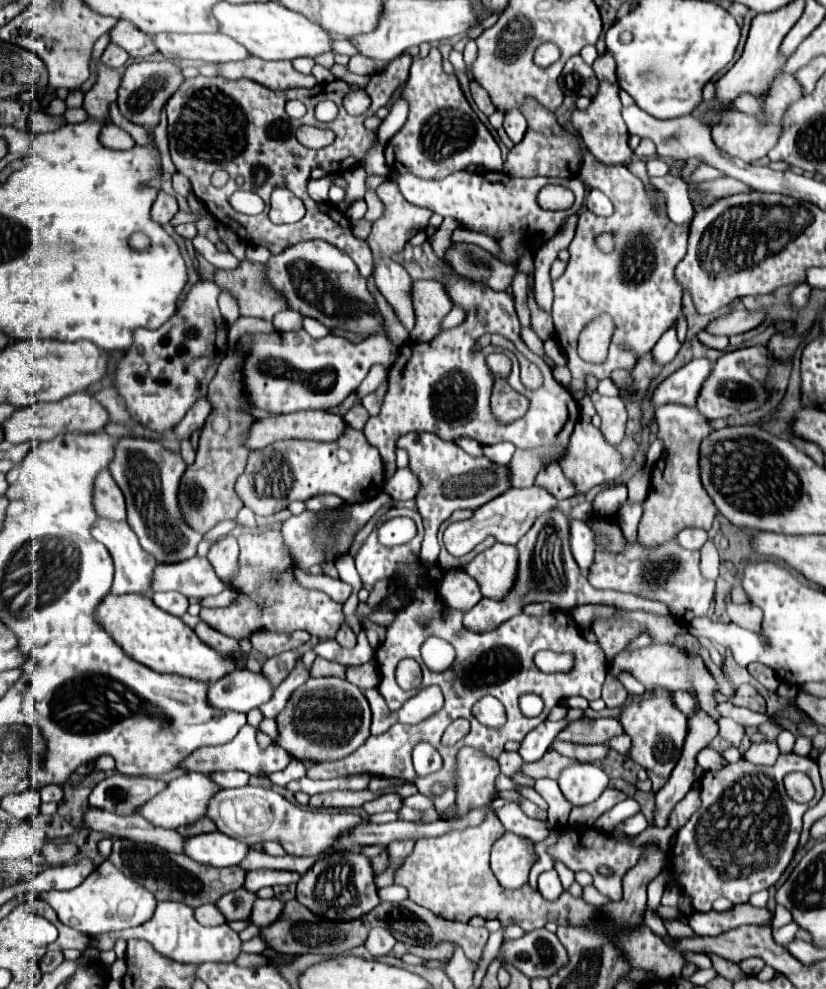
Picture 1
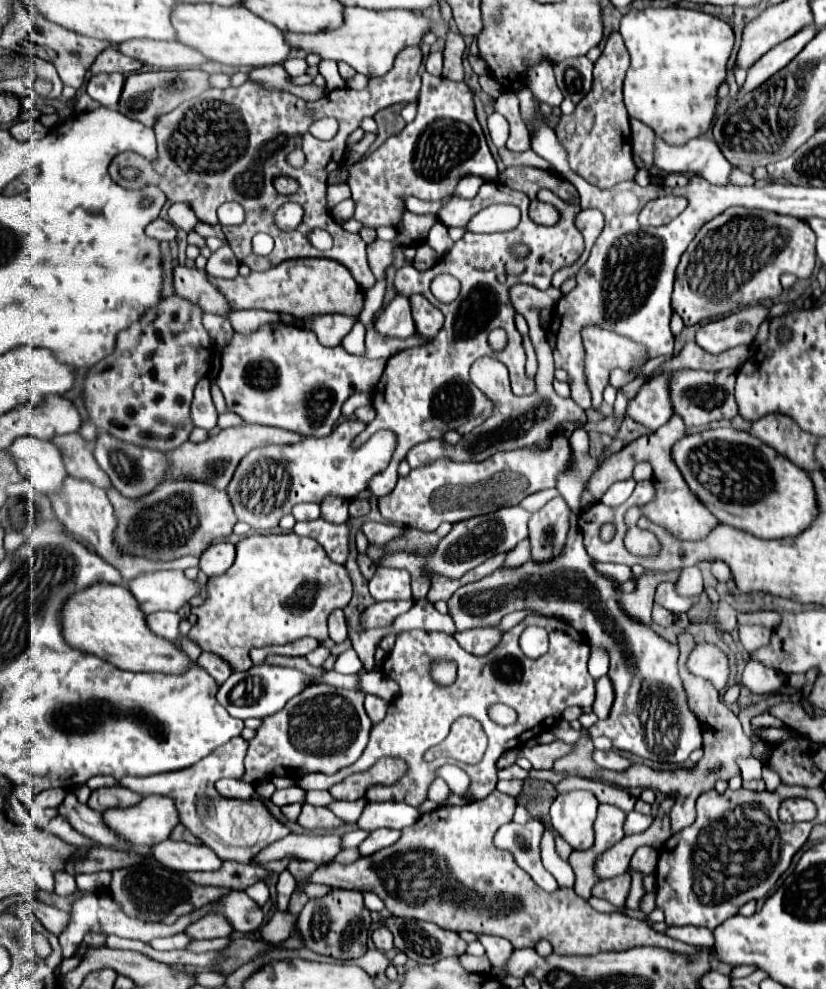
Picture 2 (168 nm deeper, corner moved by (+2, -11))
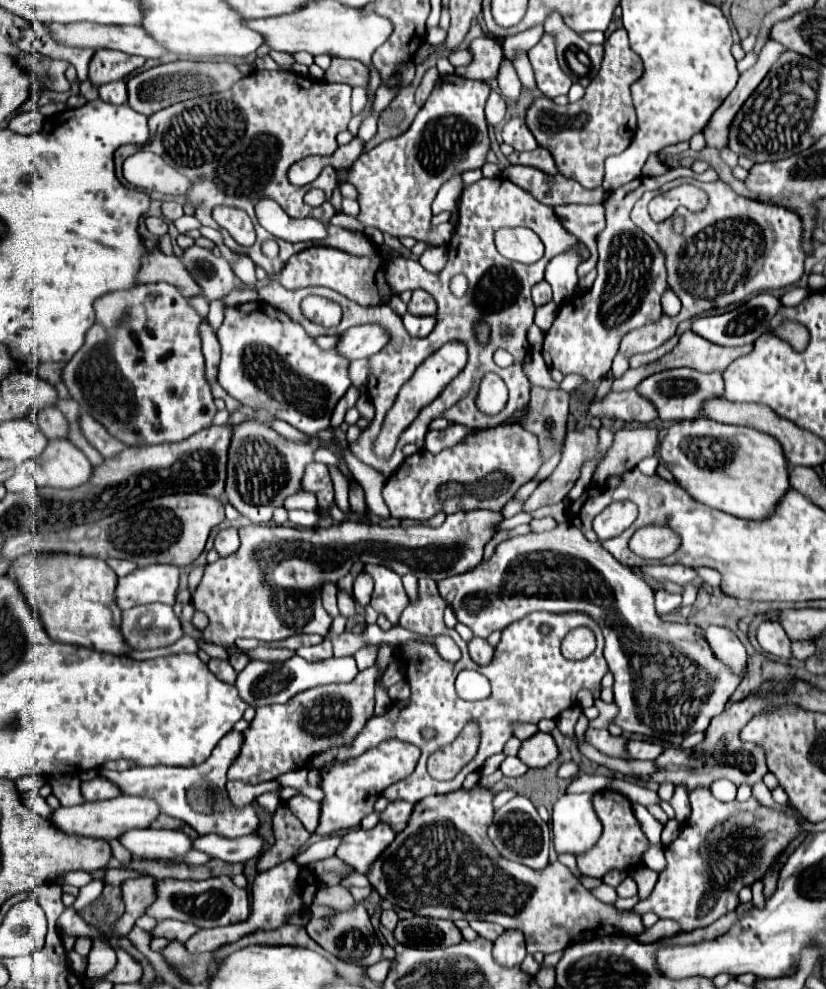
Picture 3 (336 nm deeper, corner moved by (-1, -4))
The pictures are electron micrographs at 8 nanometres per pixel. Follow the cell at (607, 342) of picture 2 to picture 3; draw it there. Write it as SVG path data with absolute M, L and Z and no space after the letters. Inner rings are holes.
M677 179L673 183L693 183L709 195L707 211L691 213L683 235L675 237L671 233L669 221L655 223L649 217L647 203L657 195L657 191L647 191L635 203L631 221L649 233L655 241L659 241L659 247L667 253L669 289L677 293L683 309L677 317L663 317L661 323L629 331L619 345L619 355L625 355L627 359L637 353L649 353L669 341L675 335L675 327L685 319L697 317L715 307L741 303L759 291L789 287L803 275L803 223L797 213L761 201L745 199L723 181L699 183L695 179Z

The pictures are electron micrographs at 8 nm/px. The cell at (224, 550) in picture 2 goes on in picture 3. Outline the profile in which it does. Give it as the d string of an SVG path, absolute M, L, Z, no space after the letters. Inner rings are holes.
M229 527L219 531L219 535L215 537L214 549L219 553L219 557L227 557L231 553L235 553L239 549L239 537L237 537L237 529Z

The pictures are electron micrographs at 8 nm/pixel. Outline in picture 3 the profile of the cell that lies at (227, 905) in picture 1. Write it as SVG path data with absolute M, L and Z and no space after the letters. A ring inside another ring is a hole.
M165 919L165 921L161 921L155 927L155 931L151 935L153 937L165 937L169 941L181 941L181 943L185 943L197 931L199 931L199 927L193 925L193 923L183 923L183 921L177 921L177 919Z

